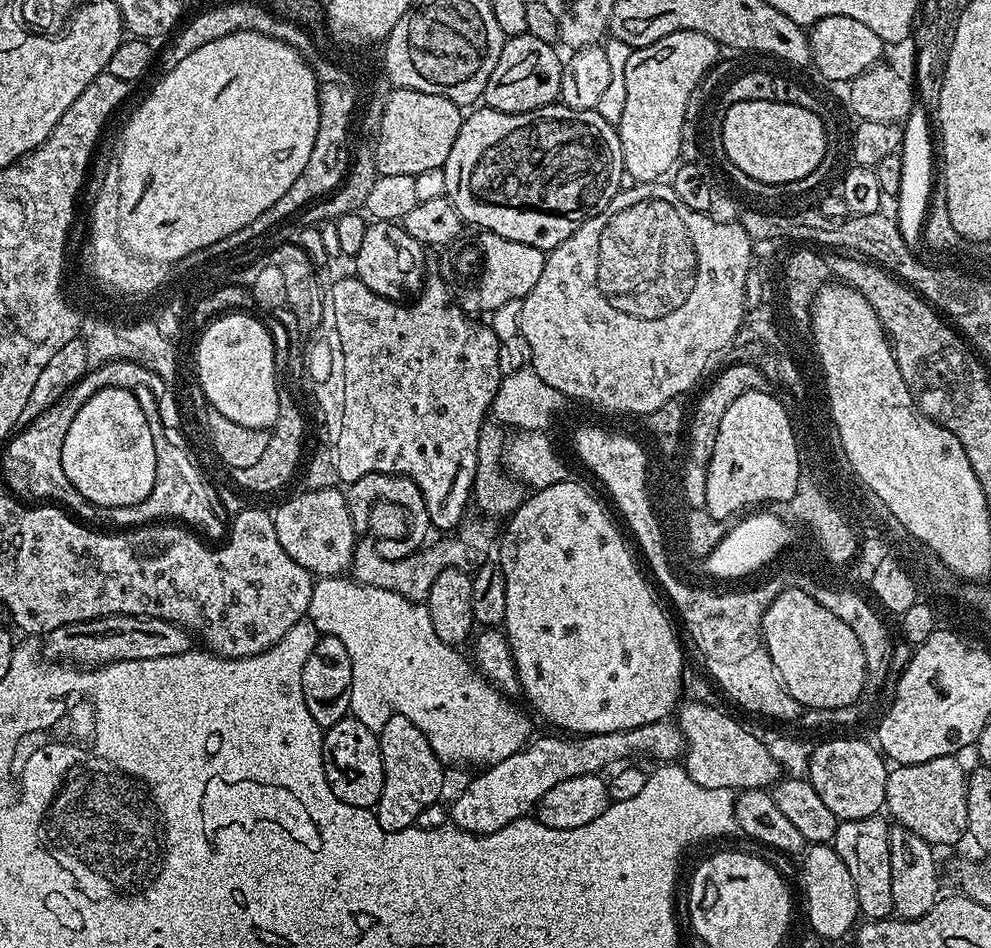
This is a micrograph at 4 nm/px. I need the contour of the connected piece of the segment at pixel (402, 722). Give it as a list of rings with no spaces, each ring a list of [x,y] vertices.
[[[399,714],[389,715],[378,735],[384,785],[374,811],[382,830],[401,832],[404,828],[413,827],[419,821],[416,819],[443,794],[446,768],[434,754],[430,742],[426,742],[426,734],[422,734],[422,730],[418,730],[410,718]]]

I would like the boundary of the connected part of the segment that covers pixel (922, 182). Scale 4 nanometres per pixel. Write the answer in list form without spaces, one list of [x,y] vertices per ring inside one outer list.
[[[920,104],[913,105],[910,114],[903,121],[903,142],[899,150],[902,158],[902,181],[899,186],[899,194],[896,197],[896,209],[899,232],[908,245],[917,247],[923,239],[923,229],[930,207],[930,198],[934,183],[934,162],[936,163],[936,150],[934,136],[930,134],[929,111]]]

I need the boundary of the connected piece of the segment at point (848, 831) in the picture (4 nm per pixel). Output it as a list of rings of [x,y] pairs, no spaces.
[[[880,814],[870,818],[842,820],[837,823],[836,833],[831,842],[831,847],[835,848],[838,858],[846,862],[846,870],[850,870],[854,894],[860,907],[859,915],[864,920],[886,920],[894,912],[894,893],[890,886],[889,831],[889,821]]]

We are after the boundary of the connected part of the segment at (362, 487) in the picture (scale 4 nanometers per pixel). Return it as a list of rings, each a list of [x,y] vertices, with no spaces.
[[[371,472],[347,485],[346,495],[354,530],[363,539],[369,540],[382,558],[401,560],[425,547],[430,533],[426,498],[422,498],[422,490],[407,476]]]

